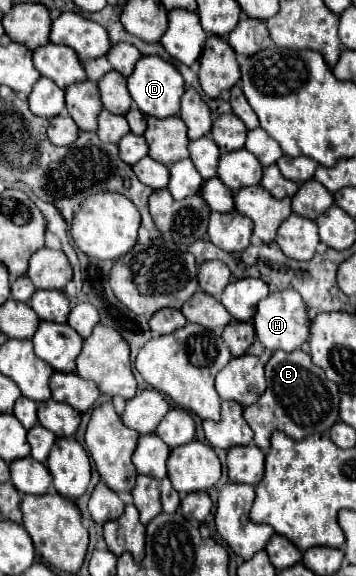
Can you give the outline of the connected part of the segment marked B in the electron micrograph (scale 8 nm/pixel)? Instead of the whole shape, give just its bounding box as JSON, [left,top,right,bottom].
[244,350,338,452]

